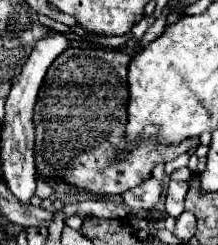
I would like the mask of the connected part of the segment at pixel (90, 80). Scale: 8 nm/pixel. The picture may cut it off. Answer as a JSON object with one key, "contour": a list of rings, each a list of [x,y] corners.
{"contour":[[[72,46],[62,52],[50,66],[44,84],[40,88],[36,108],[34,108],[34,160],[36,176],[42,180],[64,180],[76,188],[82,188],[90,194],[100,196],[120,196],[122,192],[136,188],[142,180],[152,176],[156,164],[168,164],[190,148],[198,148],[200,140],[182,140],[182,144],[166,144],[158,140],[158,128],[150,126],[142,132],[138,144],[126,142],[126,124],[128,124],[128,64],[132,56],[128,52],[110,52]]]}

